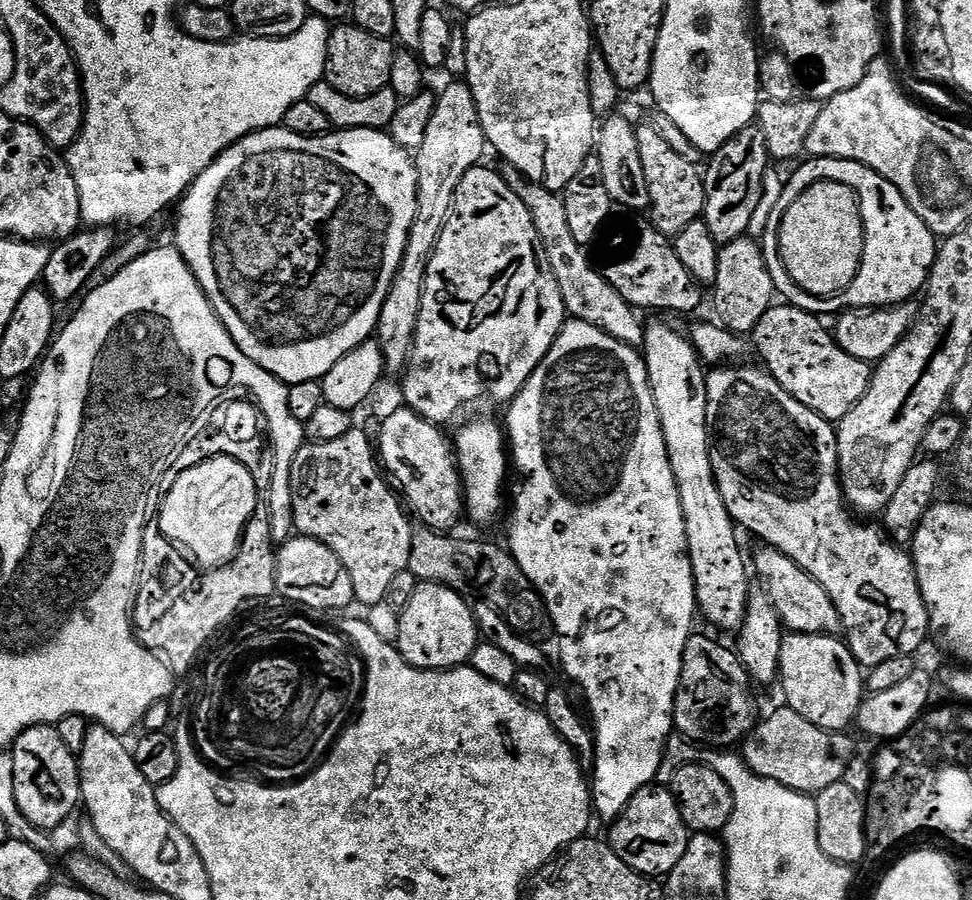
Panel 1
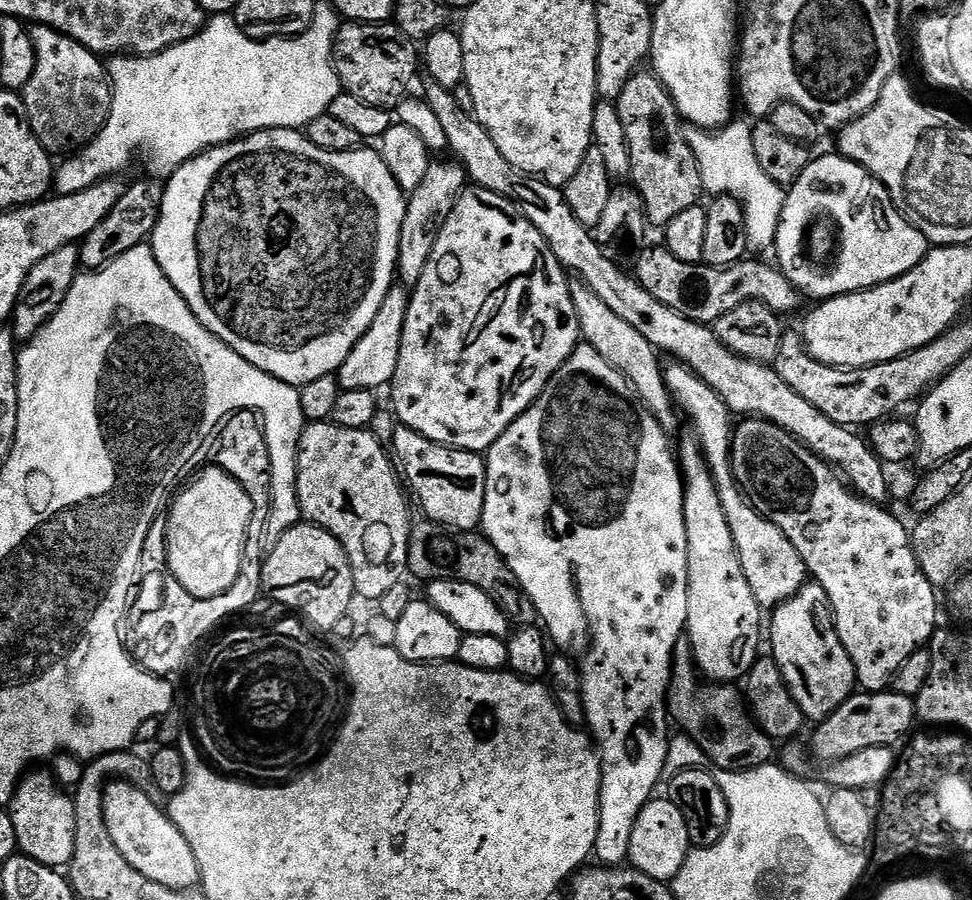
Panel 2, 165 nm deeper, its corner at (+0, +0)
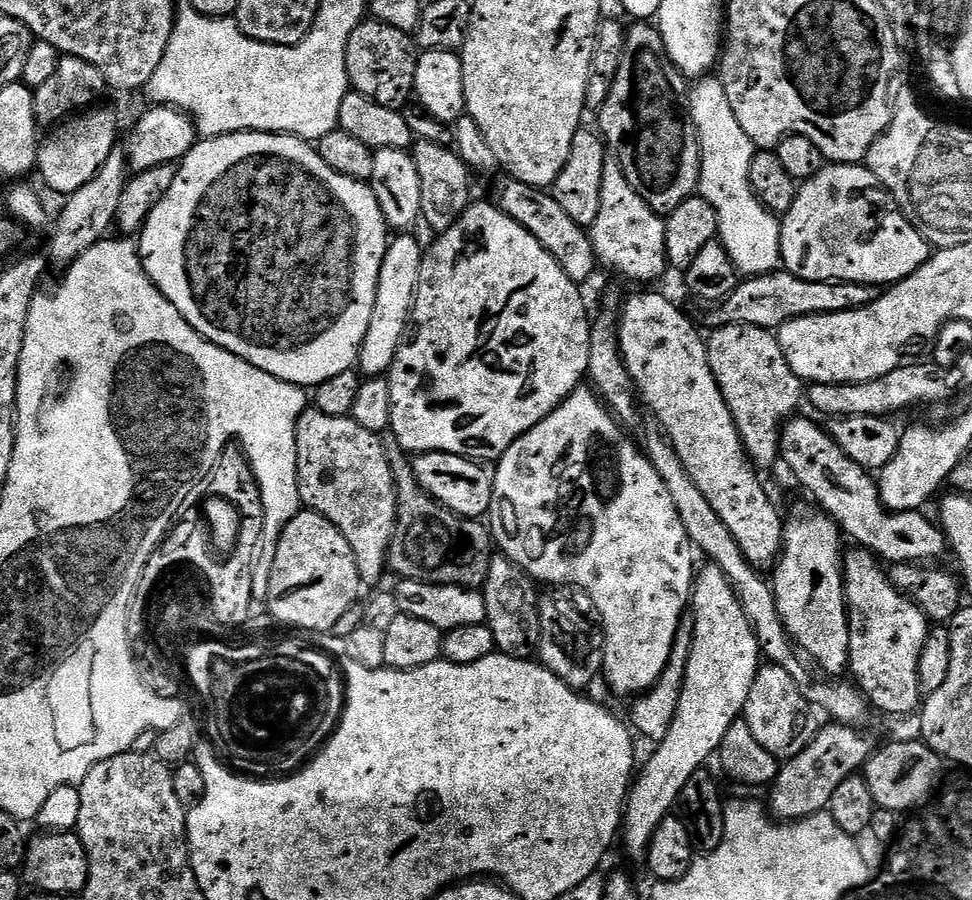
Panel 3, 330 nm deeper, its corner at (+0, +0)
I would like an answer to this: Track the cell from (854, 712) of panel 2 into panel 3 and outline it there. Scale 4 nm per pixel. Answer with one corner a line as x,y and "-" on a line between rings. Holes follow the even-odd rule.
828,722
825,728
823,725
817,731
806,750
799,752
794,759
781,763
780,772
770,785
772,793
768,796
769,801
767,800
771,815
777,821
801,820
827,809
838,785
846,782
846,778
857,775
874,751
871,738
863,736
860,730
851,724

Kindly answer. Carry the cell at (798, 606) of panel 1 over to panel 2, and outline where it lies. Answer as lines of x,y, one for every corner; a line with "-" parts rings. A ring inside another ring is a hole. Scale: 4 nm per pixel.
672,362
669,365
664,368
664,385
670,390
677,409
683,415
684,412
688,415
688,420
692,423
693,428
691,428
691,431
696,439
699,440
700,448
703,450
706,462
710,466
712,477
714,478
714,486
718,490
718,498
722,498
722,510
726,510
726,522
730,526
730,534
734,534
734,546
738,550
738,558
742,562
742,574
746,574
746,582
750,582
750,591
754,593
754,598
760,603
761,609
774,610
779,604
786,603
791,596
796,596
798,590
802,590
802,586
809,583
810,577
806,566
802,562
798,550
794,550
790,538
786,538
786,534
782,534
782,530
778,530
778,526
774,526
774,522
767,520
749,502
748,497
740,489
736,475
732,473
734,416
733,413
728,411
728,405
724,403
724,399
713,388
706,386
706,382
702,382
702,378
694,375
688,365
679,362

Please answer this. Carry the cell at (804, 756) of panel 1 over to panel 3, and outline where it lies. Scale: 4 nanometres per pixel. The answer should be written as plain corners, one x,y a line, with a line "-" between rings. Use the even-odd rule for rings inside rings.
915,739
896,740
885,748
877,747
869,756
868,763
864,765
862,775
866,786
870,786
870,794
877,808
884,808
897,814
908,811
911,813
919,809
937,791
936,783
940,780
941,757
937,756
923,739

